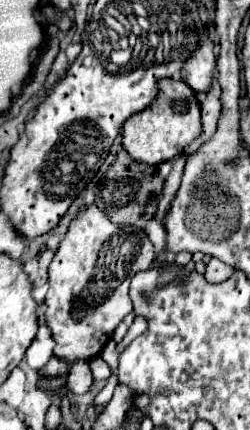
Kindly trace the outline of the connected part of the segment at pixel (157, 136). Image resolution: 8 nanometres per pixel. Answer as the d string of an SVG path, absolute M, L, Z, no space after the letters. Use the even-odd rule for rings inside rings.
M160 79L158 81L158 95L140 113L134 113L122 125L122 145L124 149L140 163L158 165L180 155L196 137L202 133L200 123L200 103L196 93L188 83L176 79Z

